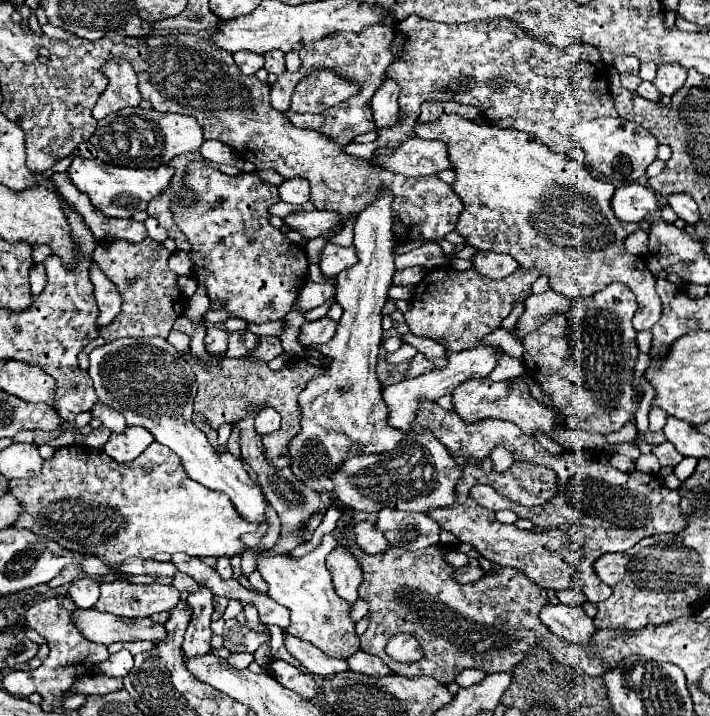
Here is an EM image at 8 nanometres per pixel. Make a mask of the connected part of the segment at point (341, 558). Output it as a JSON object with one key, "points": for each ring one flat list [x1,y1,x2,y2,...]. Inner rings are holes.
{"points":[[339,543,327,557,327,569,333,575,333,585,339,597,354,603,358,599,358,587,363,581,363,569,349,553,349,547,345,543]]}

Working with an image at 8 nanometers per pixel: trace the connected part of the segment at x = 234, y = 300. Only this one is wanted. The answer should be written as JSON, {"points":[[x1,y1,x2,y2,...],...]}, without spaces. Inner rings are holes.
{"points":[[193,161,187,165,183,185,195,193,195,201,171,201,171,209,177,209,175,225,187,235,193,245,189,257,195,265,193,277,197,279,197,283,207,287,209,299,221,301,223,309,231,311,239,319,245,319,249,323,281,321,297,301,297,293,307,281,307,253,301,245,291,243,287,235,281,229,273,227,267,219,269,207,279,201,277,187,261,181,257,173,239,173,237,177,229,177,203,161],[201,269,205,269,207,275,199,275]]}

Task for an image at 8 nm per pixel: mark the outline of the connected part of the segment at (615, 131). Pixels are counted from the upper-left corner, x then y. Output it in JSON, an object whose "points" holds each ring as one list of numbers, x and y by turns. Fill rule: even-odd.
{"points":[[601,117,593,121,581,121,573,129,573,139,581,143,587,153,587,163,593,171,603,177,615,179,617,183,631,183,645,175,645,169,657,159,657,141,653,135,637,123,625,121,621,117]]}

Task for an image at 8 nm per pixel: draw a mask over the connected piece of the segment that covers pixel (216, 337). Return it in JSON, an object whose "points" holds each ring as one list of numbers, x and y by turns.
{"points":[[207,327,207,331,205,331,205,349,207,349,207,353,211,353,211,355,225,353,227,337,229,337,229,333,219,329,219,327]]}

